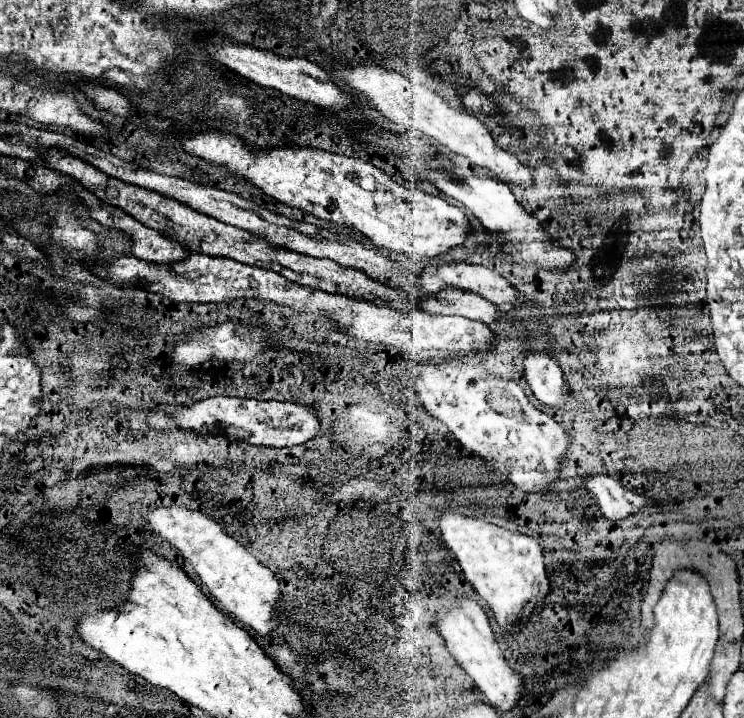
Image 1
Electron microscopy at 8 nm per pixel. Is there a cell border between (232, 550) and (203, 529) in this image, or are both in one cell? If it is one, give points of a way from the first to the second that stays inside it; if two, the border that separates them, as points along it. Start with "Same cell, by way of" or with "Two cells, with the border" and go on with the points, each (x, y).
Same cell, by way of (218, 539)

